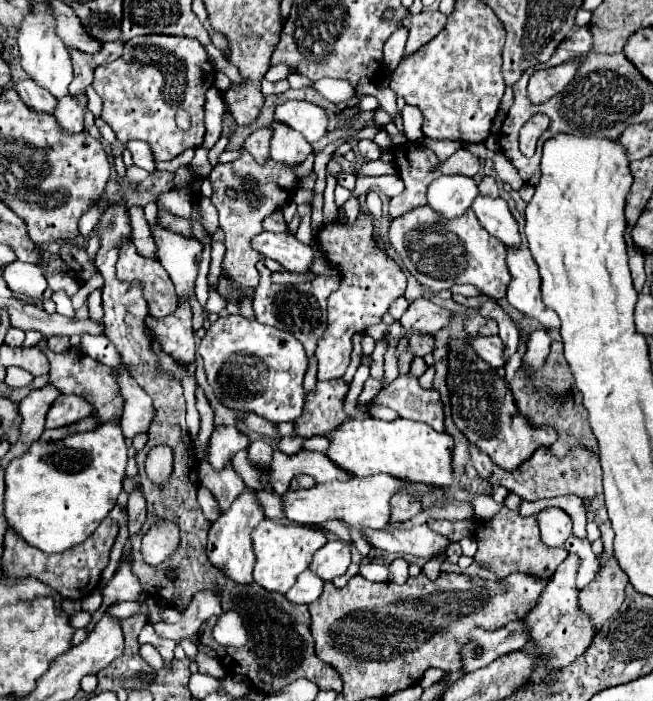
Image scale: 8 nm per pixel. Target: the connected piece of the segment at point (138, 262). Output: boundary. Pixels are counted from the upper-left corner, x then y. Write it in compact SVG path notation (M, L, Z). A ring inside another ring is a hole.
M124 242L124 246L120 248L116 276L126 282L138 280L144 284L144 298L152 316L164 318L172 314L172 310L176 310L178 298L168 272L160 266L158 260L142 258L132 242Z

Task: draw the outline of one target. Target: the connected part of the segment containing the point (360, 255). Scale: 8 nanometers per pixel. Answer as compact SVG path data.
M360 210L354 224L332 222L322 226L314 236L318 248L326 254L326 260L340 274L340 288L332 296L328 296L328 328L318 340L316 348L319 381L343 376L351 361L352 336L364 332L374 324L380 324L388 306L406 290L404 272L384 250L378 248L372 234L372 216Z

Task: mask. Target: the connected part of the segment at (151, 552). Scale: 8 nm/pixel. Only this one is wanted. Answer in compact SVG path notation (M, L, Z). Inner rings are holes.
M160 522L148 530L142 540L142 556L150 566L158 566L176 550L176 542L180 542L180 534L172 522Z

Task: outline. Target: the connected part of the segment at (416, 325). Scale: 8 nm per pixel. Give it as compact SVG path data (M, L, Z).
M416 298L414 302L410 302L408 310L402 314L400 324L402 324L402 328L412 328L422 334L426 334L426 332L434 334L442 326L446 326L448 320L450 320L450 314L444 308L432 304L426 298Z

